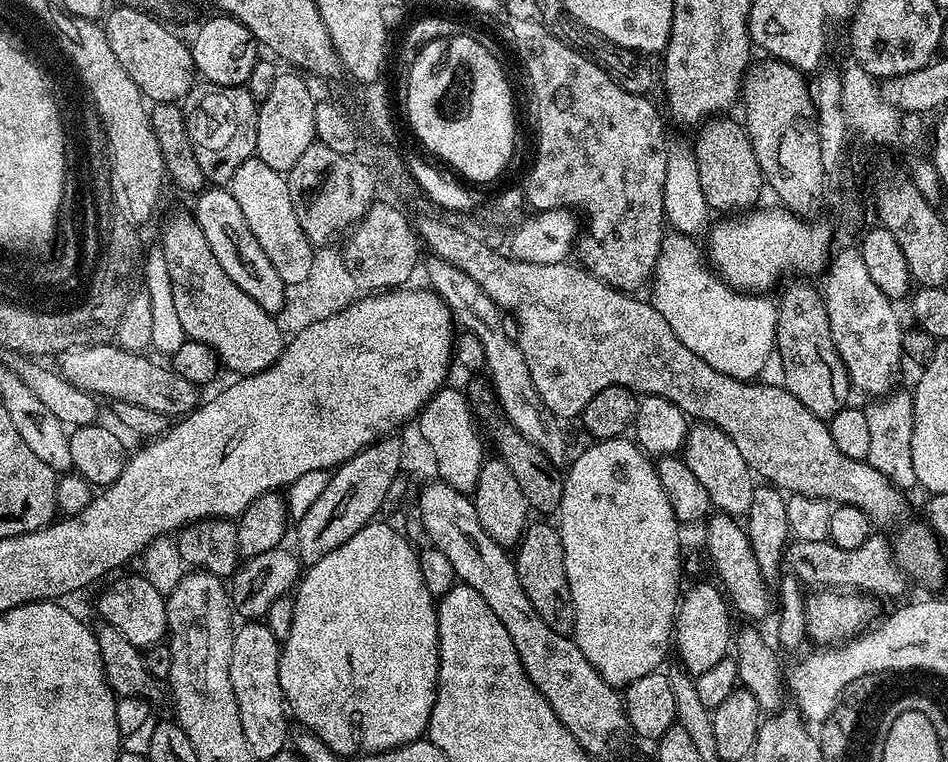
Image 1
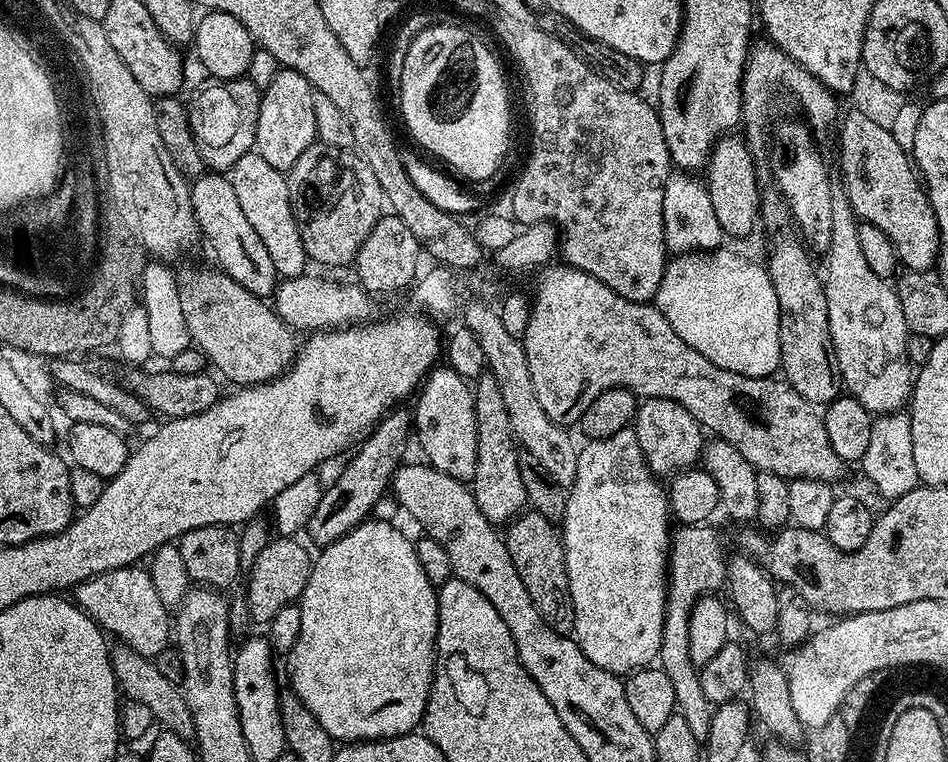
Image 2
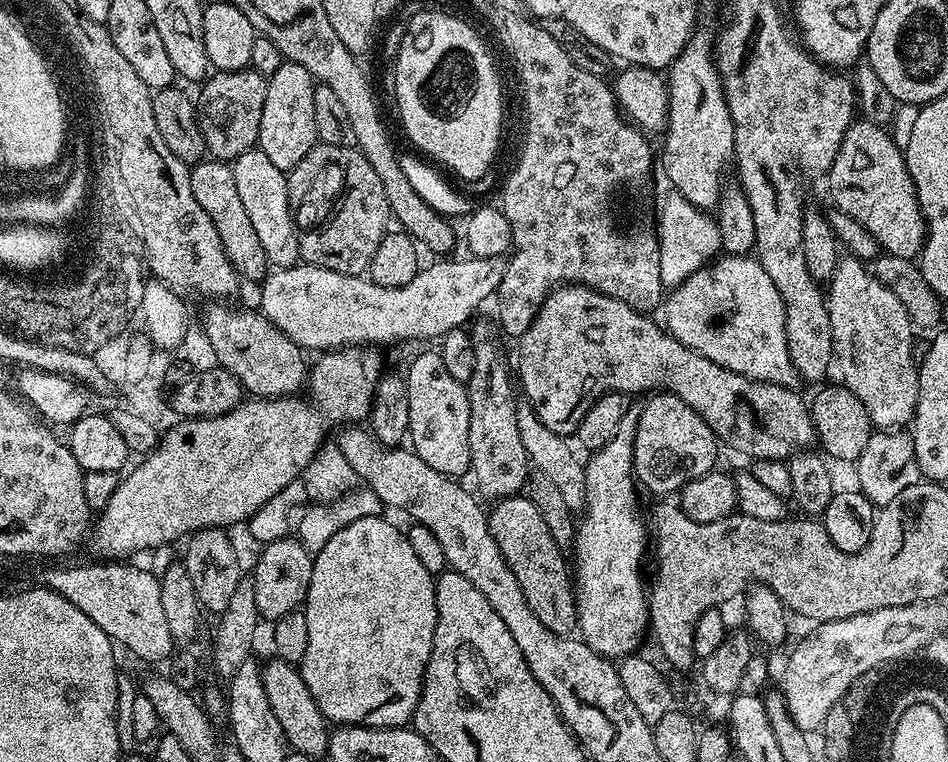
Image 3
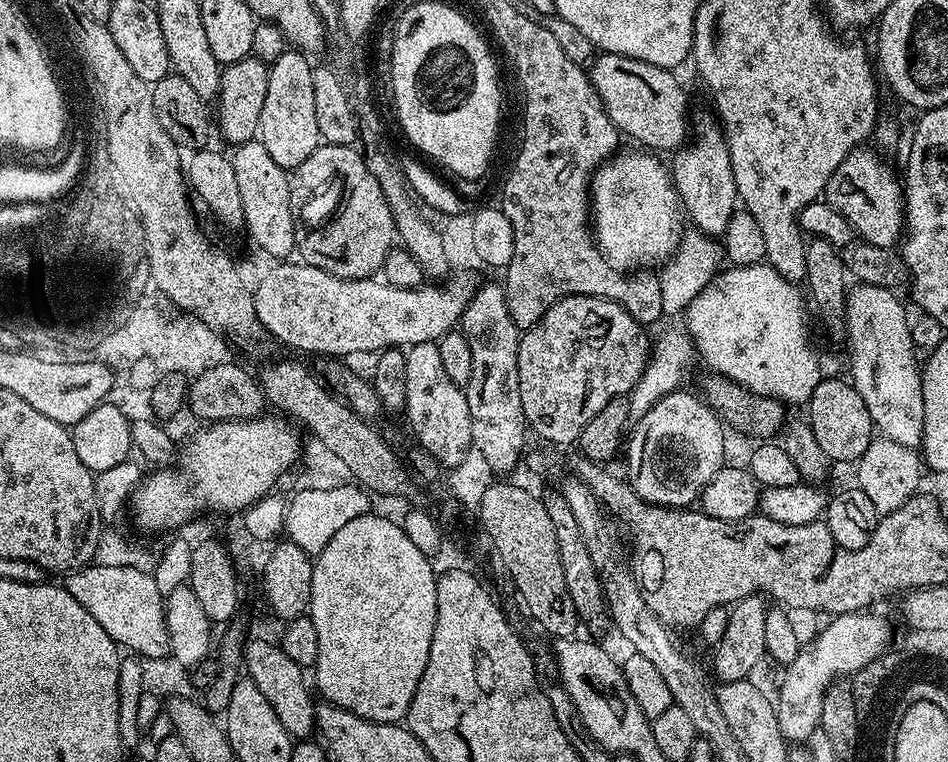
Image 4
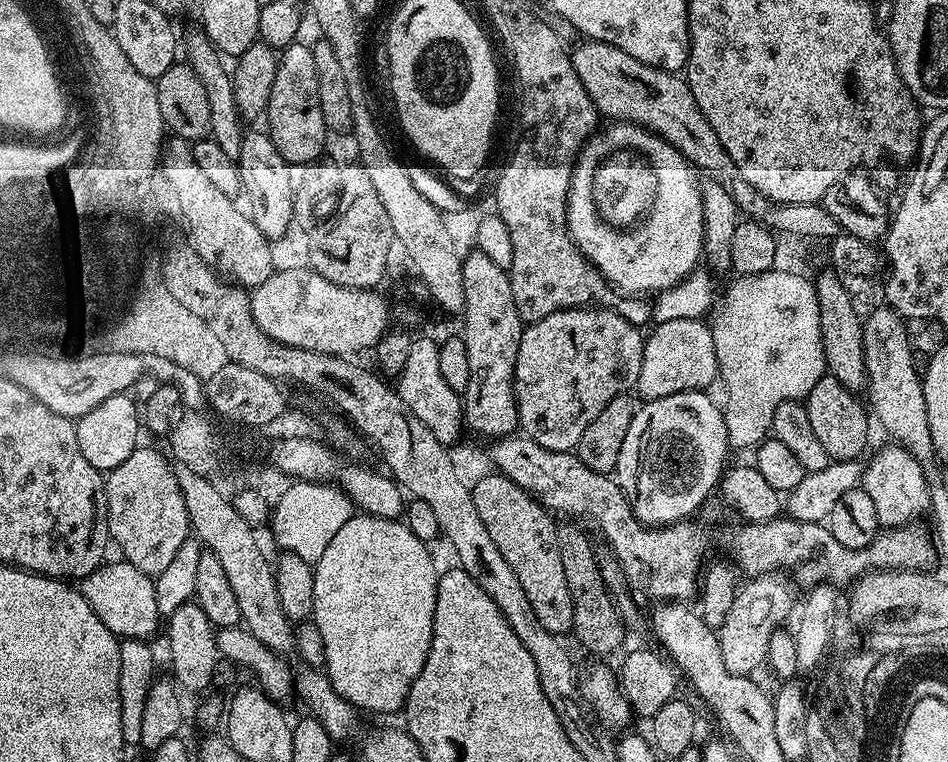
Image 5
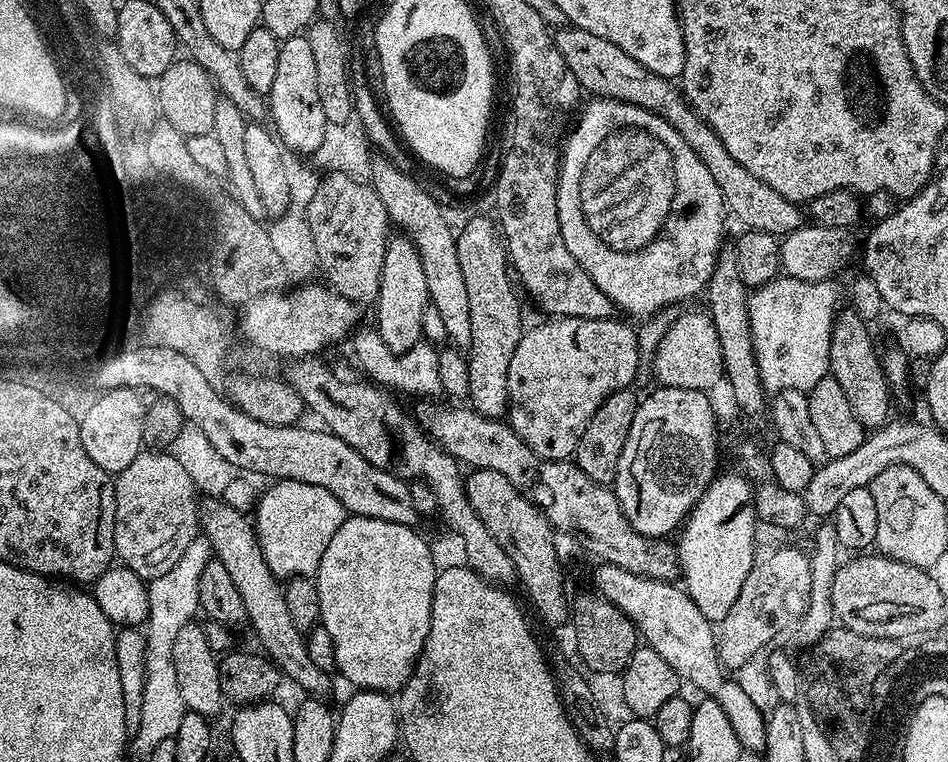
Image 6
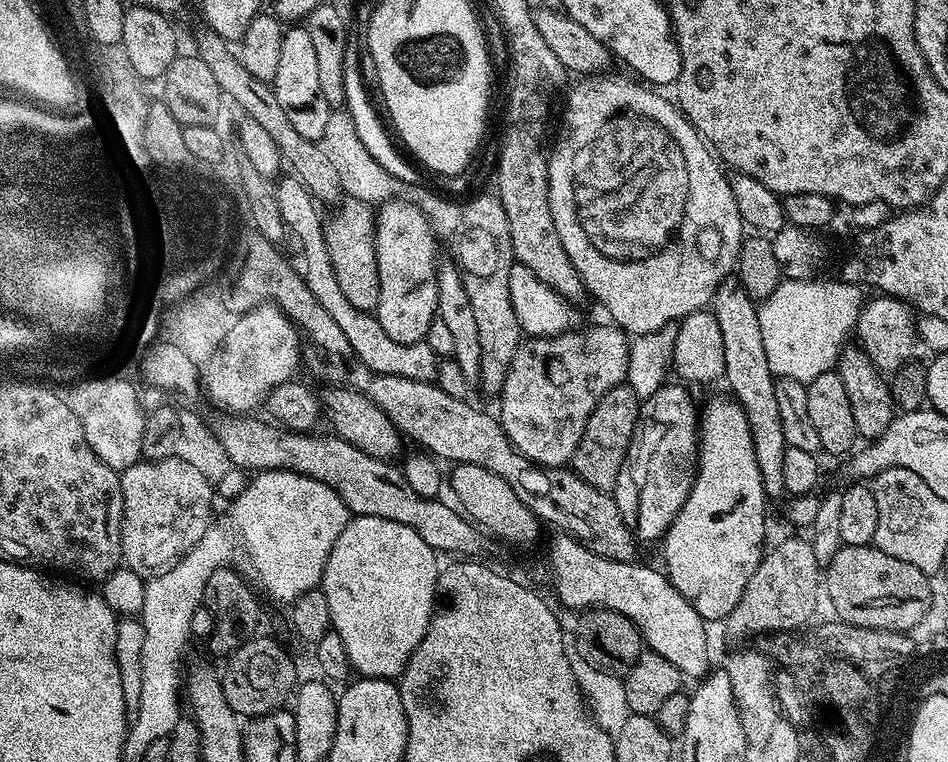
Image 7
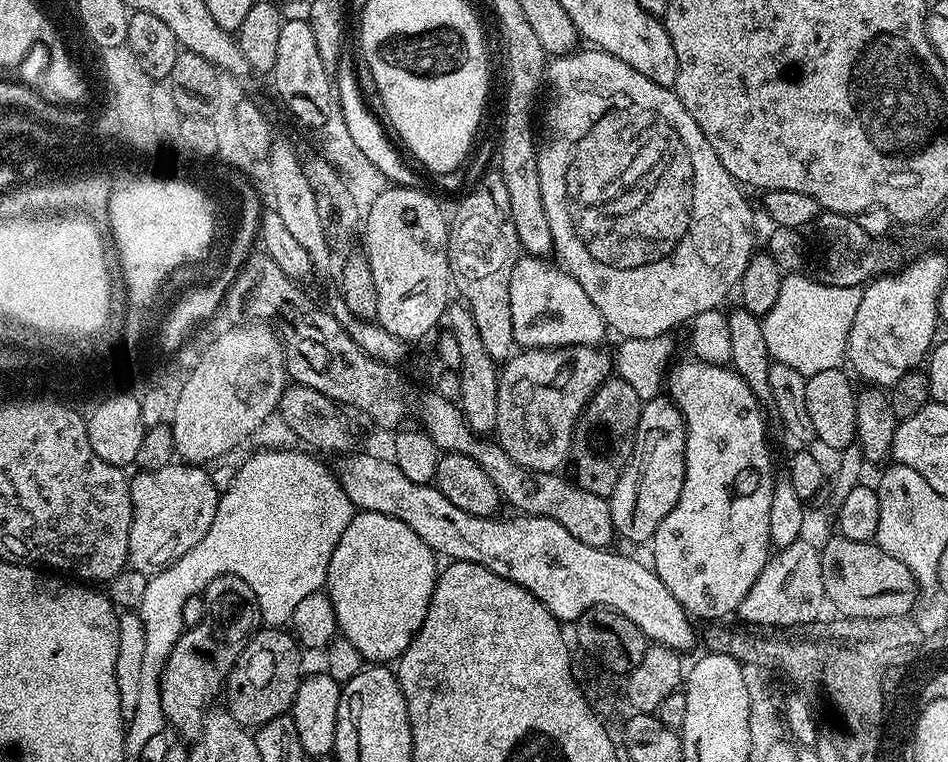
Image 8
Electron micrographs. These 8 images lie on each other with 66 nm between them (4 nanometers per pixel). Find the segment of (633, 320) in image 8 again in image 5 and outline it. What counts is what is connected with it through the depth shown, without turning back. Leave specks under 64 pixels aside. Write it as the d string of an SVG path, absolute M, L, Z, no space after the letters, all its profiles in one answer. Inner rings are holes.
M612 122L607 126L609 128L601 127L599 131L588 137L584 147L580 150L579 156L576 158L570 190L568 191L568 233L572 235L572 241L580 247L580 253L608 279L608 283L617 292L642 297L647 297L649 295L648 292L661 294L667 291L668 288L687 279L698 268L704 254L703 227L688 228L688 212L693 212L693 216L696 218L702 217L702 196L700 194L702 186L700 182L696 182L698 172L677 148L670 146L670 142L666 142L661 136L657 136L655 132L648 131L647 128L643 128L640 124Z

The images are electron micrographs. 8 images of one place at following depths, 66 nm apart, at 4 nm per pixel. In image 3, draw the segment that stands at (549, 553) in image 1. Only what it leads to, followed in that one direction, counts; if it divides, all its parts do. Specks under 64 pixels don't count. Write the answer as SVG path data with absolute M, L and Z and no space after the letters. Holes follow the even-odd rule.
M521 494L497 500L491 507L488 512L490 534L494 534L494 542L498 542L502 558L510 570L514 570L514 578L518 578L518 586L522 586L522 594L526 594L526 606L534 610L538 622L542 622L546 630L571 637L577 631L578 621L576 589L570 575L570 564L564 561L565 553L558 542L554 542L554 534L550 534L542 514L538 514L538 506L534 506L527 495Z

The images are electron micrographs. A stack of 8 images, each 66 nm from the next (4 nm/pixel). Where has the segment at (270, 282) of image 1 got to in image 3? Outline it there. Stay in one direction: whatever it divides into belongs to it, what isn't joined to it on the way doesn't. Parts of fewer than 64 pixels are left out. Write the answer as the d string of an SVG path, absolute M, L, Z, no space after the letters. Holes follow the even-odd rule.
M215 158L201 160L190 171L190 186L194 190L194 198L198 198L198 206L202 206L202 210L210 216L210 222L214 222L214 230L218 230L226 258L230 258L237 276L245 281L263 281L270 272L266 250L262 250L262 242L258 242L258 234L242 206L231 163Z

